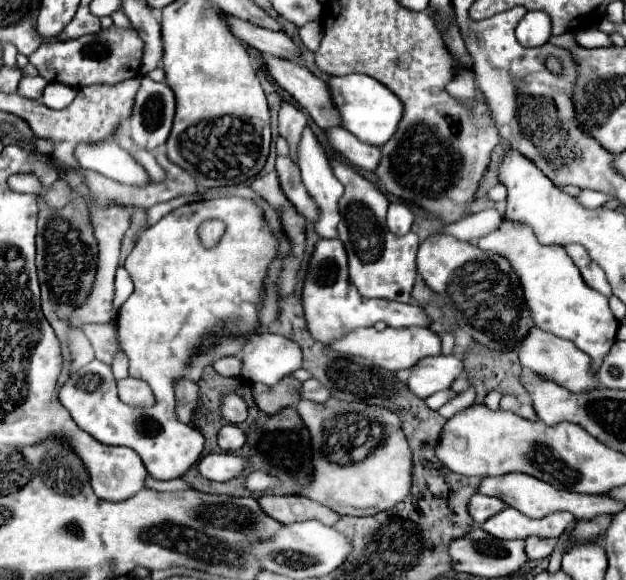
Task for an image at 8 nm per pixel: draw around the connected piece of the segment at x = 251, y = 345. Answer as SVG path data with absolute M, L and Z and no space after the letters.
M257 333L237 353L243 361L241 375L251 383L273 385L301 367L301 349L291 339L273 333Z

